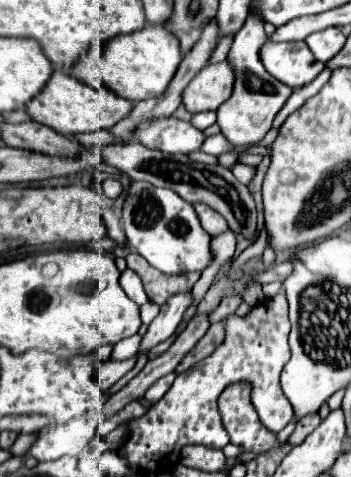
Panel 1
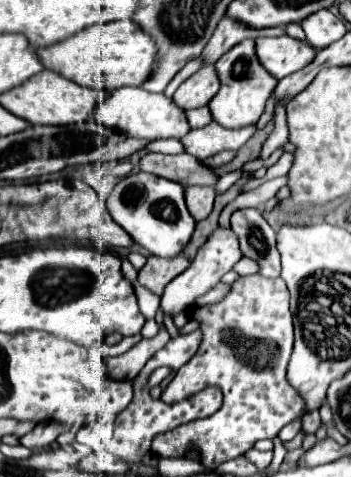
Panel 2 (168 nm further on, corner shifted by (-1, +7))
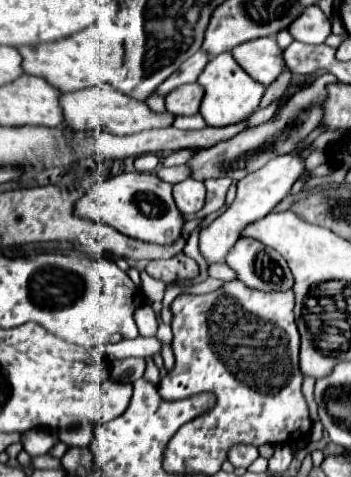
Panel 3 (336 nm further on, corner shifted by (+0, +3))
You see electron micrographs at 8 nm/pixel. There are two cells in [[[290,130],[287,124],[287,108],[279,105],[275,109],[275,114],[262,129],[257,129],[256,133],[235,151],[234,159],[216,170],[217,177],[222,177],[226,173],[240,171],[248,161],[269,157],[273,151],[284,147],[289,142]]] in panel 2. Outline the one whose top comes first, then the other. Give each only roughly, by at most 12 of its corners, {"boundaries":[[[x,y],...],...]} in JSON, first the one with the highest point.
{"boundaries":[[[279,105],[275,127],[264,143],[261,158],[289,142],[287,108]],[[273,116],[265,127],[235,151],[232,161],[217,168],[217,177],[240,171],[261,158],[262,147],[274,130]]]}

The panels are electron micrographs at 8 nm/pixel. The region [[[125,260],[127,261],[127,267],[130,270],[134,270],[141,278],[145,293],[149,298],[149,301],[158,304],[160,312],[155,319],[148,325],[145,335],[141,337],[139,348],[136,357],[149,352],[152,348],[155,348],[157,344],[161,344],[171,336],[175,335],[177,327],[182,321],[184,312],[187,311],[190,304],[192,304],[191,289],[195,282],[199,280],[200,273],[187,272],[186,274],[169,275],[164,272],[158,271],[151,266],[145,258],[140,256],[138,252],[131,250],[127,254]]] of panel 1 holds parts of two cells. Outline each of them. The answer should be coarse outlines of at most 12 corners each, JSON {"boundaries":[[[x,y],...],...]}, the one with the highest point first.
{"boundaries":[[[131,250],[127,267],[141,278],[149,301],[191,293],[200,273],[169,275]],[[192,294],[170,296],[141,337],[136,357],[175,335]]]}

